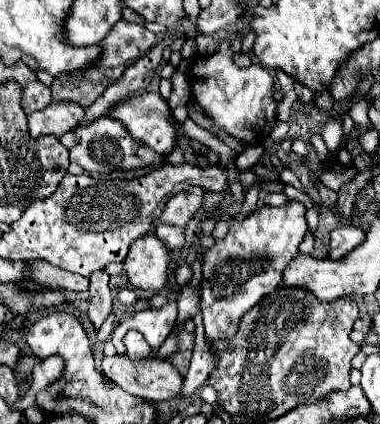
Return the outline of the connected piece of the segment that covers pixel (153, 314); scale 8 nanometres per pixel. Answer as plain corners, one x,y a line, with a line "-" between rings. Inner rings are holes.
169,295
169,303
165,307
139,311
133,315
133,319
125,317
121,323
117,323
117,327
111,335
111,341
117,349
117,353
125,355
123,337
129,329
135,329
145,337
145,341
149,343
151,349
159,349
163,345
163,341
171,335
175,321
177,321
177,303
175,303
175,297

